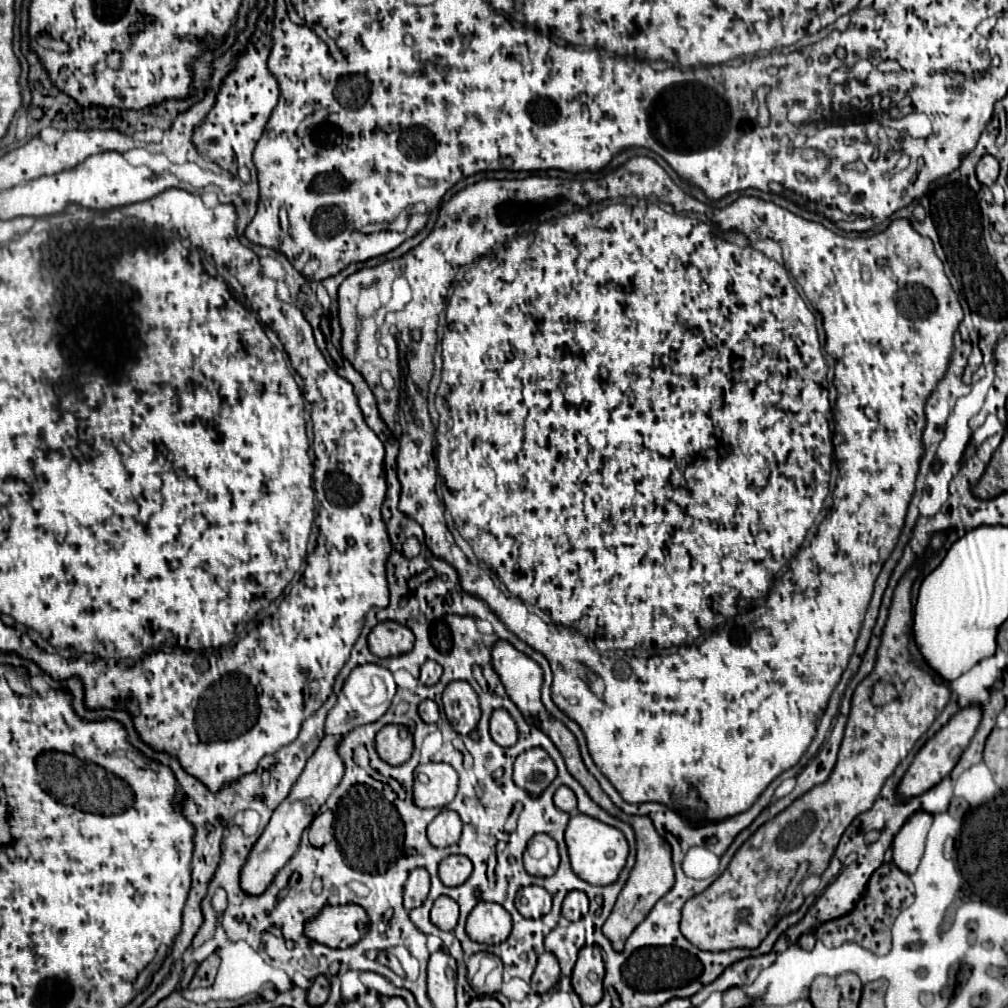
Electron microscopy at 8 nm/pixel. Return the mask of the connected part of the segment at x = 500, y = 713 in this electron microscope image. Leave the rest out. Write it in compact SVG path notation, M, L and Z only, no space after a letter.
M505 709L493 711L491 723L489 723L489 733L491 733L491 739L501 747L511 747L517 743L515 721L509 717L509 713Z

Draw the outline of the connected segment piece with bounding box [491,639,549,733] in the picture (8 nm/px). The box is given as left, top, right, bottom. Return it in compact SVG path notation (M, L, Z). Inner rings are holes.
M501 639L495 641L495 645L493 645L491 665L493 665L495 673L499 675L509 699L523 713L525 721L529 721L531 725L537 725L537 729L541 729L543 733L549 733L549 713L541 705L541 683L543 683L541 667L535 661L529 661L529 657L525 657L523 653L517 653L517 649L513 649L513 645L509 641L501 641Z

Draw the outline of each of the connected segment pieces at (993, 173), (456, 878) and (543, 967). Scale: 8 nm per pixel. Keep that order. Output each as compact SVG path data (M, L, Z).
M985 155L979 163L977 163L977 179L983 183L983 185L993 185L995 179L999 175L999 163L995 157L991 155Z
M449 855L439 863L439 879L447 887L457 887L467 881L473 865L465 855Z
M545 951L537 959L537 967L535 967L535 973L531 977L531 989L535 993L543 995L559 983L559 975L561 975L561 971L559 971L559 963L557 963L555 955Z

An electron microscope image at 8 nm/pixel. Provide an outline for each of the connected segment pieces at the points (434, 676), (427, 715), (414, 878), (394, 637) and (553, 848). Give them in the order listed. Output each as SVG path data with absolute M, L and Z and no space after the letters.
M425 661L425 663L421 665L421 681L423 681L425 685L435 685L435 683L439 681L441 673L443 673L443 669L441 669L441 665L435 663L435 661Z
M425 699L419 703L419 715L425 723L437 723L439 721L439 707L435 705L435 701Z
M413 869L405 883L403 905L407 911L419 907L429 893L429 873L425 869Z
M395 621L377 623L367 637L369 651L377 657L395 657L409 653L413 649L413 641L415 637L411 629Z
M545 833L531 837L523 853L523 863L529 875L551 877L559 867L559 851L555 839Z

